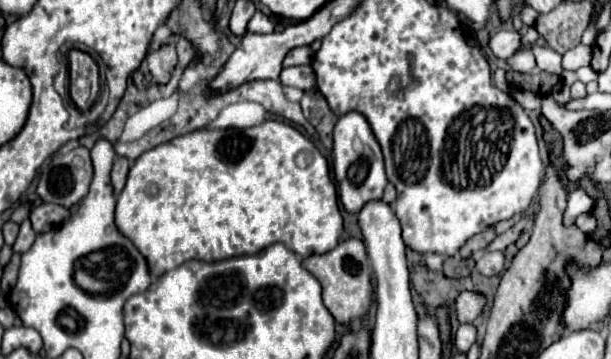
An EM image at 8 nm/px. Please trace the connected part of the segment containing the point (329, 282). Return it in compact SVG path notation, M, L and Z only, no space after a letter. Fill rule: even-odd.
M349 238L337 244L327 254L313 254L303 260L303 268L307 268L323 288L323 302L335 320L343 326L351 326L361 322L371 304L373 304L373 282L371 282L371 264L367 260L367 250L363 240Z

